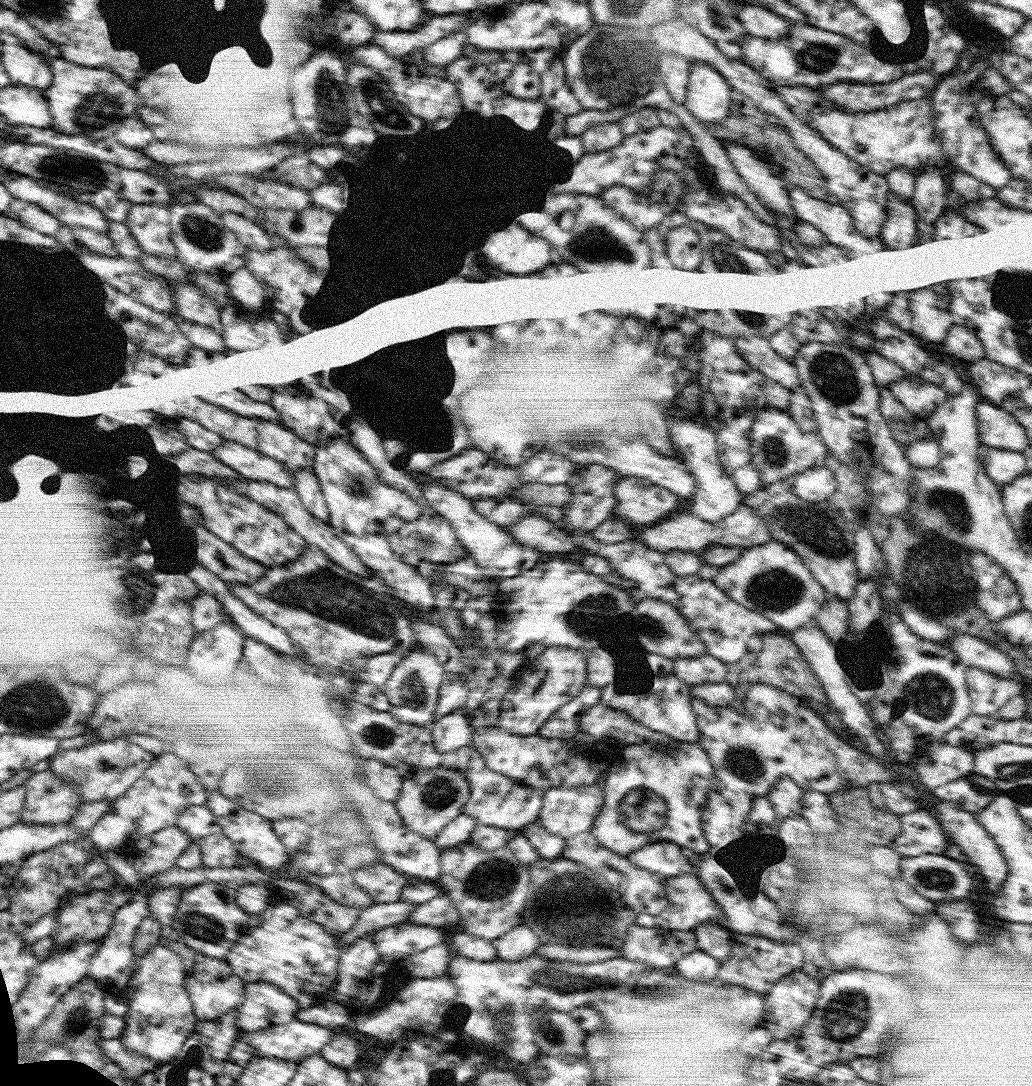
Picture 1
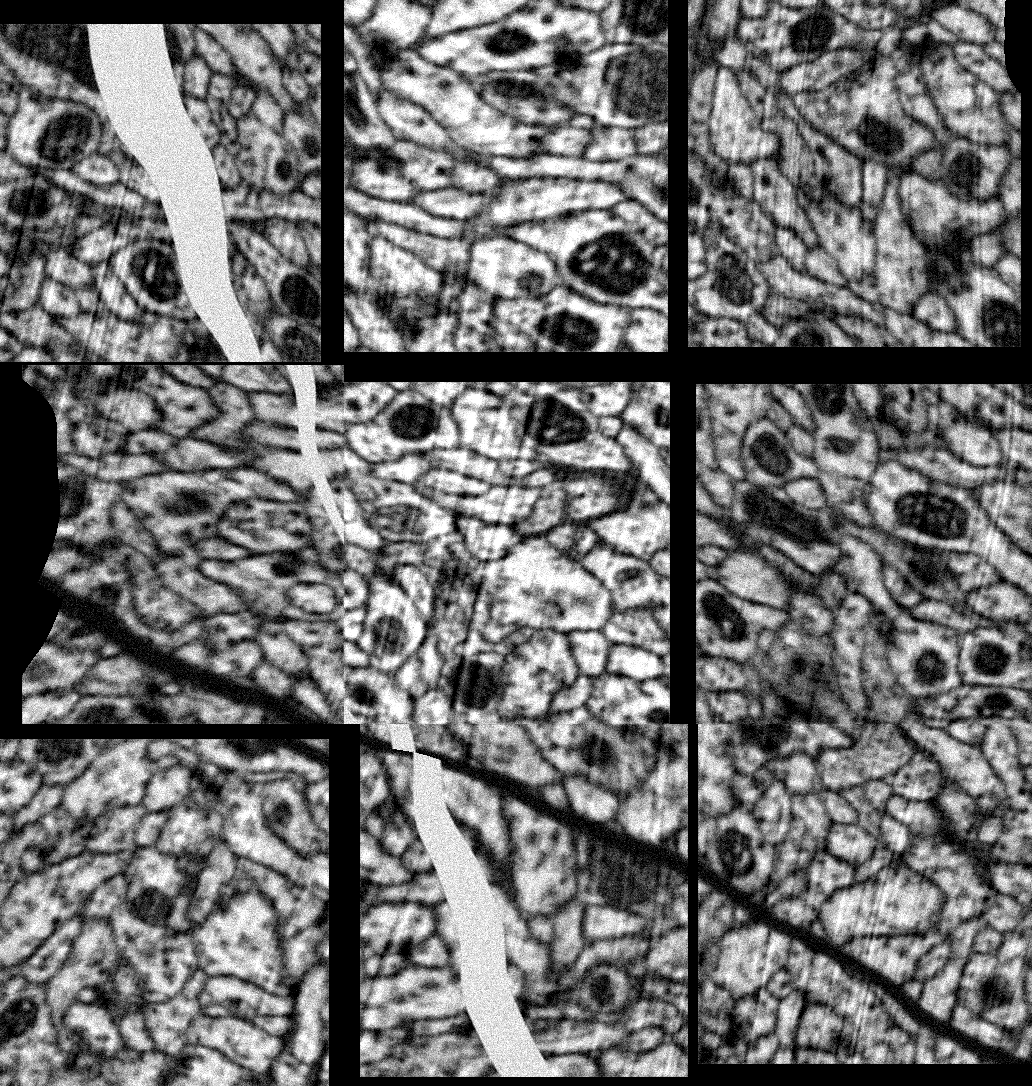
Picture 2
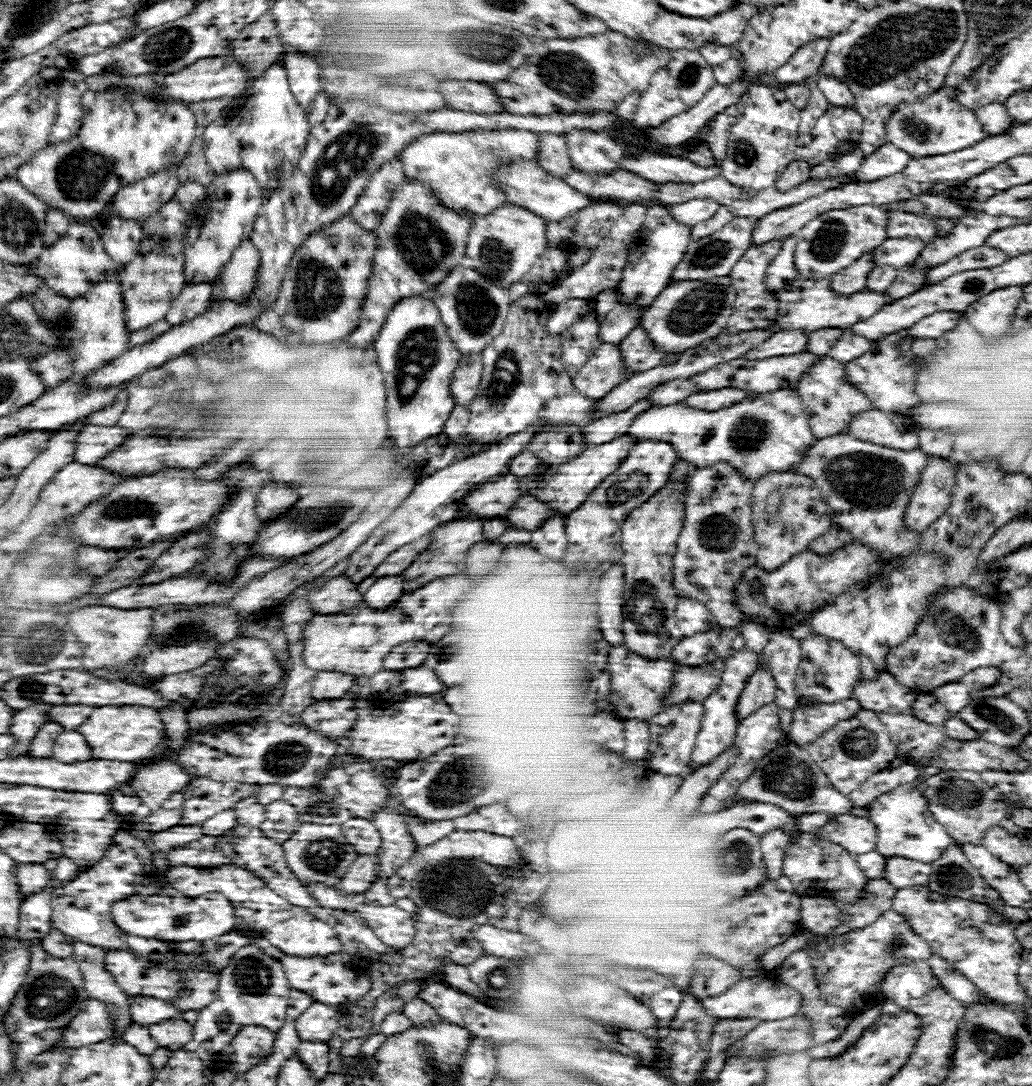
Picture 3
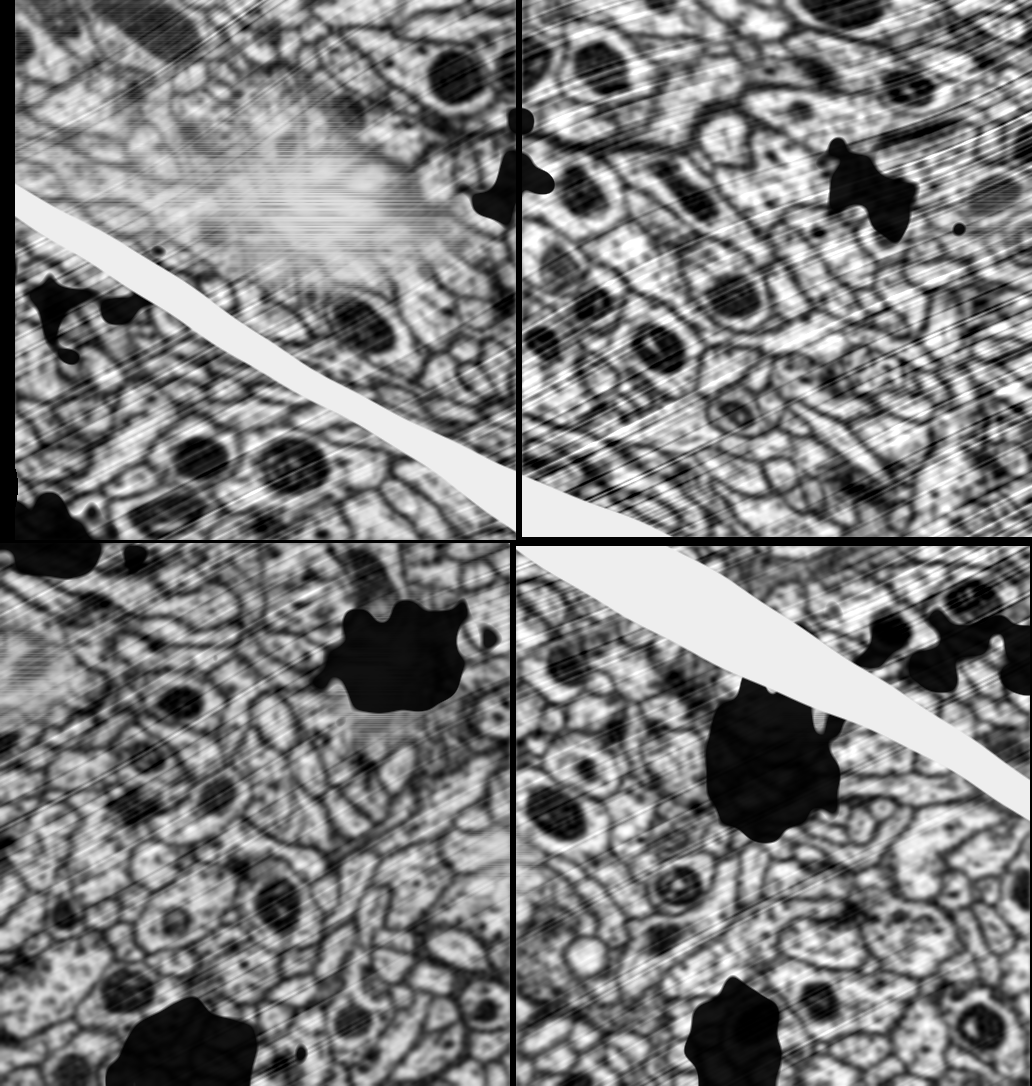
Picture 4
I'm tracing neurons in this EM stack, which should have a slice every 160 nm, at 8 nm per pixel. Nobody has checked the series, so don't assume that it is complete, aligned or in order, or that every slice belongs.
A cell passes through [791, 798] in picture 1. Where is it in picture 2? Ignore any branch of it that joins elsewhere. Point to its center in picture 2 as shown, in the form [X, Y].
[802, 775]

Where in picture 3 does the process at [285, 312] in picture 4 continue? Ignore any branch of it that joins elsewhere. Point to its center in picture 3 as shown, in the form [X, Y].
[807, 305]

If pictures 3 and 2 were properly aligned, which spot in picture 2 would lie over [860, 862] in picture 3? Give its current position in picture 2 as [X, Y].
[146, 825]

